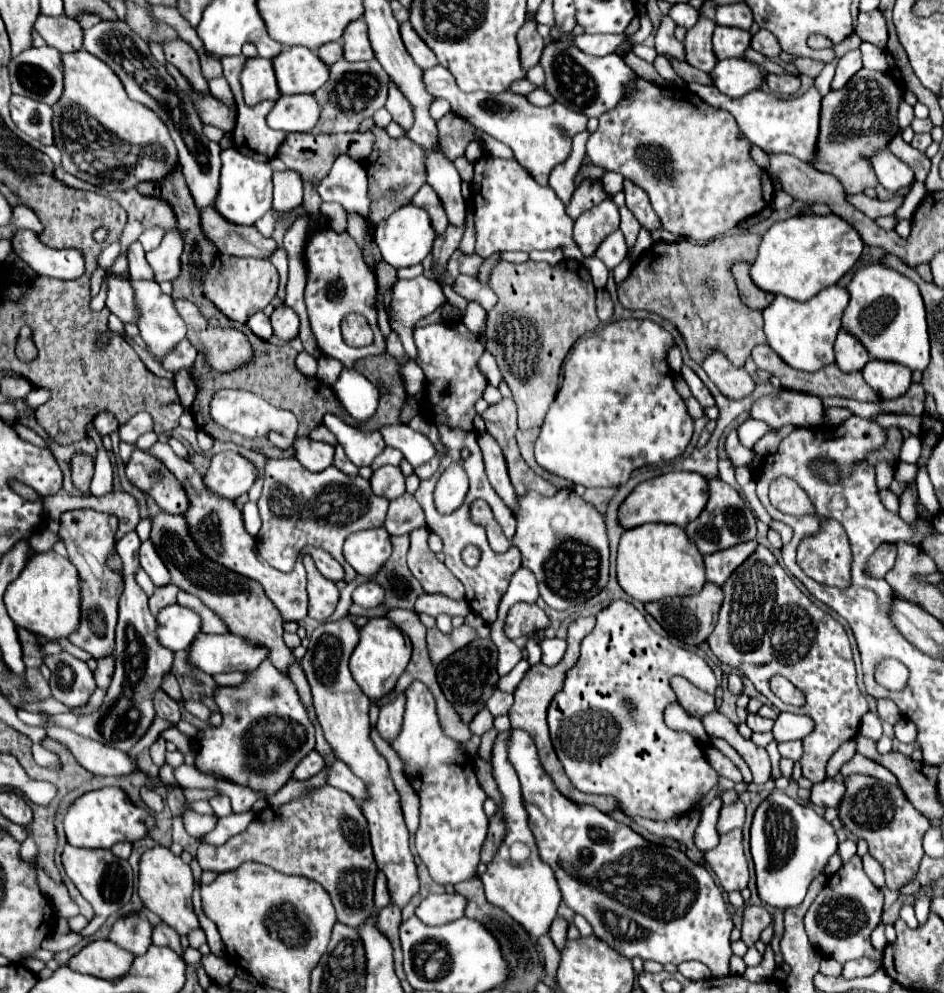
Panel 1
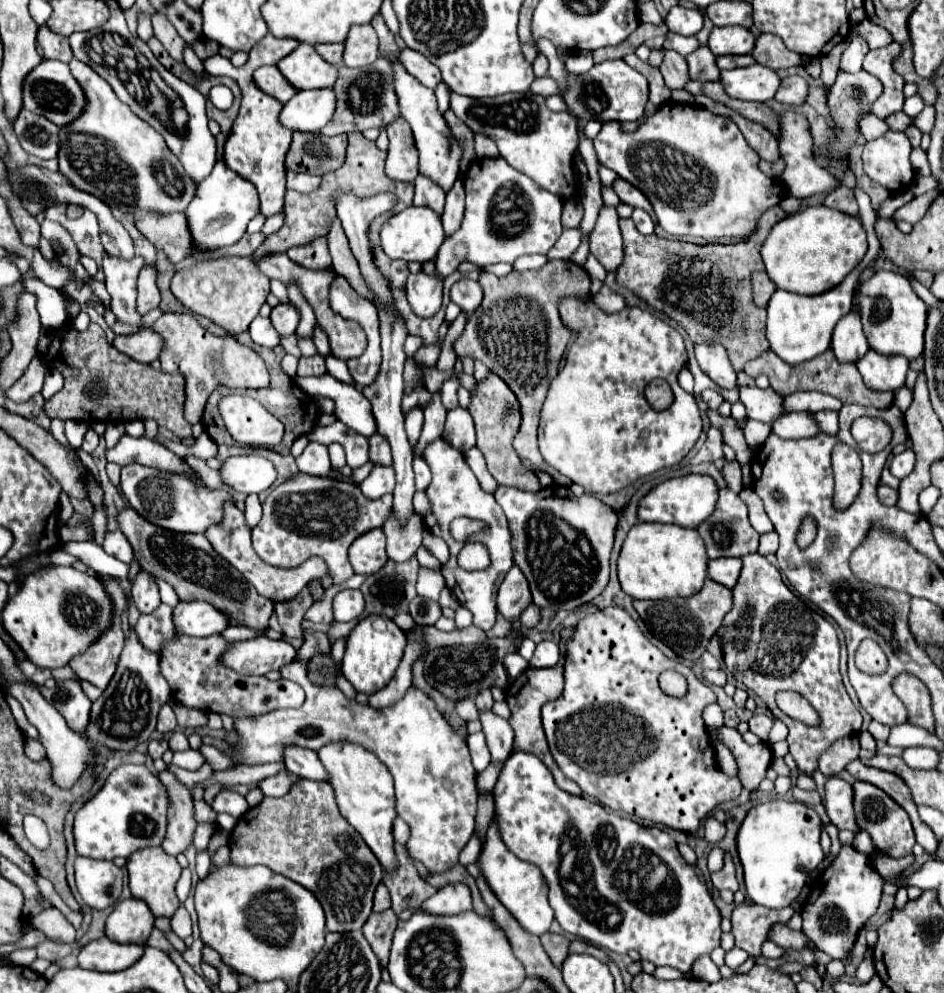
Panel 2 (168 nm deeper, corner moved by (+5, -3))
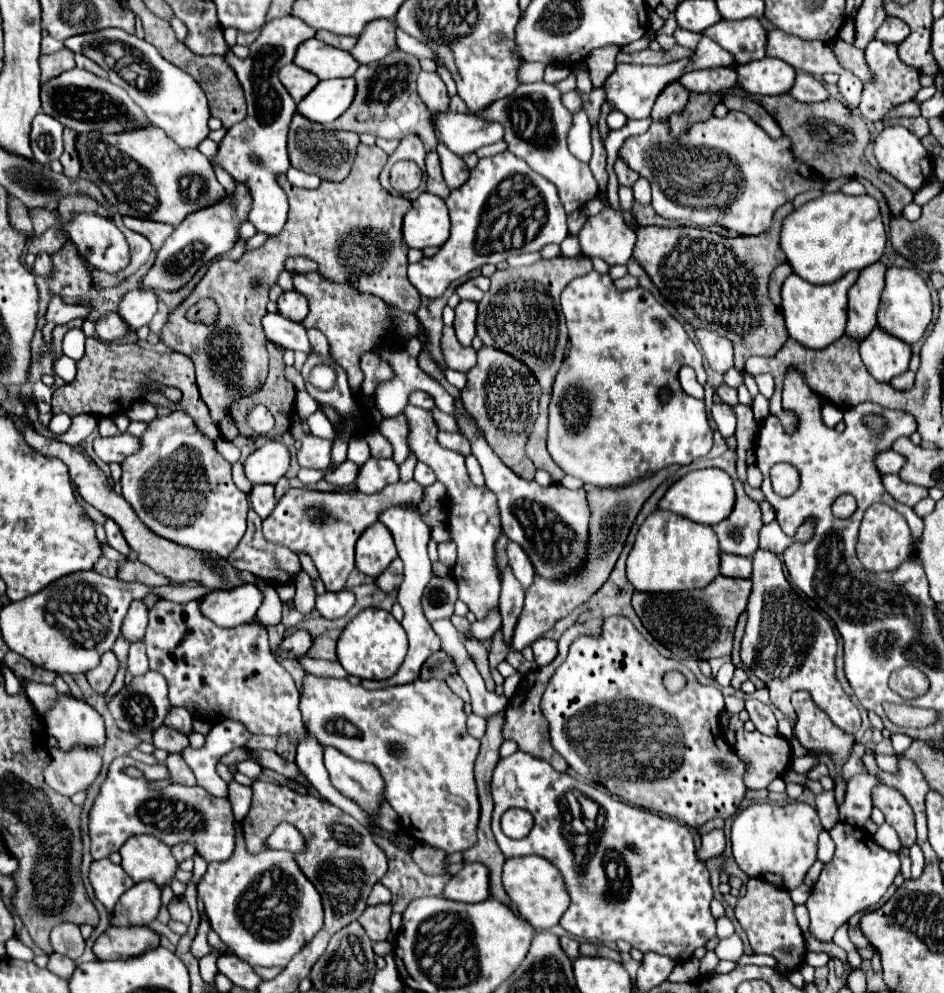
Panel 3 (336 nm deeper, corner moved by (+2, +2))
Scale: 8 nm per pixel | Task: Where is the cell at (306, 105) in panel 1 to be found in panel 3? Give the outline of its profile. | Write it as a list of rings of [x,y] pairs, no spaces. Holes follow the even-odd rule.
[[[353,78],[319,80],[319,84],[297,104],[297,112],[305,118],[325,124],[333,122],[353,100]]]

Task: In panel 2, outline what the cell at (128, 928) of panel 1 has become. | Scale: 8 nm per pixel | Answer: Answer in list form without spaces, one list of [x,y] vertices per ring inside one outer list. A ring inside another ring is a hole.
[[[124,899],[114,905],[114,911],[106,919],[106,937],[116,943],[144,945],[154,927],[154,915],[146,901]]]

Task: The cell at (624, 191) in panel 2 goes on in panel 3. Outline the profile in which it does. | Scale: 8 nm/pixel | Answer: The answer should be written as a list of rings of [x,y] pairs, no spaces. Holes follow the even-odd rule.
[[[621,160],[615,162],[615,174],[617,174],[621,186],[633,186],[637,182],[637,178],[639,178],[637,172],[629,170],[629,166],[625,166]]]

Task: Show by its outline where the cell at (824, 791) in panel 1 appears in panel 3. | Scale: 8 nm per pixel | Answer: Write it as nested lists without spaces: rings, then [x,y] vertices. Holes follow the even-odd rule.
[[[867,772],[847,780],[845,798],[839,806],[839,814],[841,820],[845,820],[845,824],[863,828],[863,824],[871,818],[871,790],[877,784],[879,780],[875,776],[869,776]]]

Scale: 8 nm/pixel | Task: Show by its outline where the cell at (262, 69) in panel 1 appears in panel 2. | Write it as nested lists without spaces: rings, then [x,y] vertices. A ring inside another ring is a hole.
[[[260,67],[260,69],[256,69],[254,81],[262,91],[276,97],[280,103],[290,101],[290,97],[294,97],[294,93],[298,91],[298,89],[292,89],[292,85],[282,77],[278,67]]]

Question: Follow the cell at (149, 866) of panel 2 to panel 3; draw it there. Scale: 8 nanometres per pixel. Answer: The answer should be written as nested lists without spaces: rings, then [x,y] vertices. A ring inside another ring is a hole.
[[[133,836],[121,846],[119,854],[123,858],[123,870],[135,884],[141,880],[151,880],[163,888],[175,878],[179,868],[171,848],[155,836]]]

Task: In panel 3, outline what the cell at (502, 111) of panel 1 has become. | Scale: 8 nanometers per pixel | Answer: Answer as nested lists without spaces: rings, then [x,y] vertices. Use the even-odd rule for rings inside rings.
[[[535,82],[535,84],[519,84],[515,94],[495,100],[487,108],[475,112],[481,120],[487,122],[499,122],[505,128],[505,144],[511,154],[517,158],[525,160],[529,168],[551,180],[557,190],[561,204],[565,206],[567,214],[583,208],[591,198],[599,194],[597,182],[589,170],[589,166],[581,160],[577,160],[569,150],[567,150],[567,132],[571,128],[571,112],[561,104],[561,94],[553,84],[547,82]],[[517,106],[517,128],[513,124],[513,112]]]

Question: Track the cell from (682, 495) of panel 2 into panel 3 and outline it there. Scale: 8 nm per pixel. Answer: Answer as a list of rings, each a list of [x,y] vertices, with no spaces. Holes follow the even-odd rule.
[[[701,468],[685,474],[681,480],[671,484],[665,496],[659,500],[659,510],[669,510],[693,522],[711,526],[711,524],[717,524],[719,520],[725,520],[733,504],[735,504],[735,492],[733,492],[733,482],[729,474],[719,468]]]

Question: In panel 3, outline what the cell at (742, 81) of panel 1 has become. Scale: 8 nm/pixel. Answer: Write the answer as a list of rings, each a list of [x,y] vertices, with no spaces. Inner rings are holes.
[[[761,58],[747,64],[737,64],[737,84],[749,94],[785,94],[793,86],[795,70],[783,60]]]

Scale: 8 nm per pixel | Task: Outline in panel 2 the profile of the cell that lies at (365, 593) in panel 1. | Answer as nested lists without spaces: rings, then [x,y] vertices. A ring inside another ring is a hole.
[[[346,589],[340,591],[334,601],[334,621],[352,621],[364,613],[364,597],[358,589]]]

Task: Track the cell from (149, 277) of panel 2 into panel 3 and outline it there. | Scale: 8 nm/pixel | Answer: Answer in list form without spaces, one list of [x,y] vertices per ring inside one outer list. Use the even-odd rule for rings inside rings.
[[[131,290],[123,296],[123,302],[119,306],[119,314],[133,326],[133,330],[147,326],[157,312],[157,296],[153,296],[153,290]]]

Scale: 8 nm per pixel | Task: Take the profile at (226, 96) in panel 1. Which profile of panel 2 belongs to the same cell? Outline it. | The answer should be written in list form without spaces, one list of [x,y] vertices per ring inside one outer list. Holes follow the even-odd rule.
[[[185,45],[183,57],[184,62],[190,69],[192,69],[192,71],[194,71],[198,75],[202,75],[202,73],[205,71],[204,65],[188,45]]]

